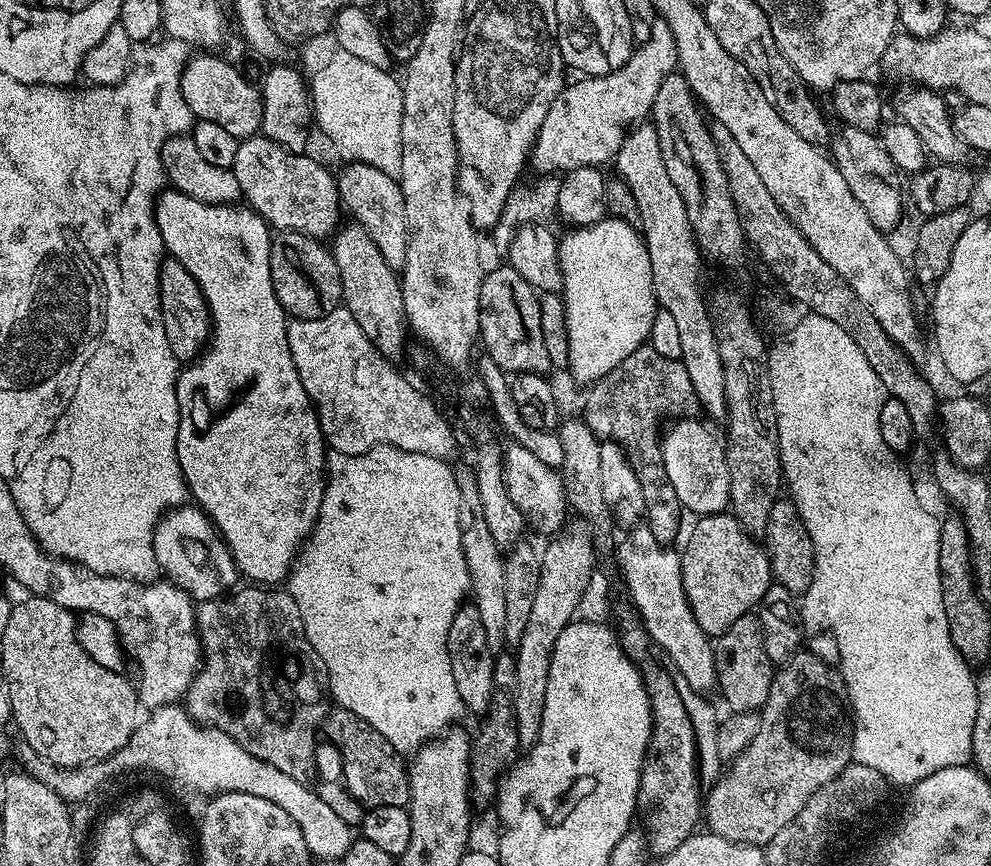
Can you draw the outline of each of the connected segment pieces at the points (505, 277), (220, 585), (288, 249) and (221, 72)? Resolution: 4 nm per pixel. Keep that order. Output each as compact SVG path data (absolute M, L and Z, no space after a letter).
M507 266L496 268L493 272L485 271L480 282L480 334L479 339L482 341L483 351L490 358L494 358L494 362L498 362L498 366L503 372L515 374L518 372L529 372L530 374L548 374L553 371L552 363L550 362L550 354L546 354L546 345L542 338L542 314L540 313L540 296L537 289L530 286L530 282L526 282L526 278L522 278L522 274L518 274L518 270Z
M181 506L165 512L156 526L156 538L159 571L167 574L172 583L191 596L193 601L214 600L225 595L237 583L234 558L220 532L212 525L211 518L202 509Z
M280 230L272 237L270 270L274 294L289 317L297 320L317 320L341 307L344 299L340 271L336 260L319 239L301 232Z
M193 55L184 66L180 75L182 98L186 98L186 106L190 106L196 120L218 122L218 126L234 134L236 140L247 140L260 132L262 122L262 98L260 89L251 84L234 65L220 56Z

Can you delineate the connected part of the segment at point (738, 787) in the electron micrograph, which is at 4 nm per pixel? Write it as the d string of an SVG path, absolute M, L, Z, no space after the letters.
M807 650L797 652L795 656L791 656L784 664L779 665L778 671L772 677L770 694L766 698L763 708L759 709L758 715L760 717L760 725L758 726L758 734L754 734L754 742L750 742L750 746L746 746L746 750L742 750L742 754L727 765L728 773L709 792L707 789L706 799L702 804L702 816L706 821L707 831L718 834L730 842L766 846L772 841L774 834L778 834L782 830L782 826L789 824L802 810L802 806L806 806L806 802L810 802L810 798L819 788L825 788L835 776L842 774L842 770L846 770L848 764L853 763L852 733L854 731L854 717L848 703L848 687L844 681L844 676L840 673L839 667L832 665L831 668L822 657L815 656L814 653L807 652Z

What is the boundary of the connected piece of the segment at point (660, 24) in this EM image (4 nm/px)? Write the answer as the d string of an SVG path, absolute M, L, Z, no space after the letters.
M659 18L650 29L650 40L633 51L623 68L605 76L584 76L567 85L550 102L546 118L530 153L537 173L570 173L576 168L595 168L611 161L620 148L626 129L647 121L662 78L677 71L676 43L670 26Z

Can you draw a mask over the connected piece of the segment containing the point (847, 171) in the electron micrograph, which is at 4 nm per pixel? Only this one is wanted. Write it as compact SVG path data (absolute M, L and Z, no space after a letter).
M841 123L839 127L830 136L830 155L838 166L838 174L842 174L846 186L850 186L850 194L858 198L858 206L866 210L866 218L874 222L879 232L891 233L891 228L899 222L904 212L904 200L900 197L901 173L893 164L890 154L886 154L879 135L858 130L852 124Z

